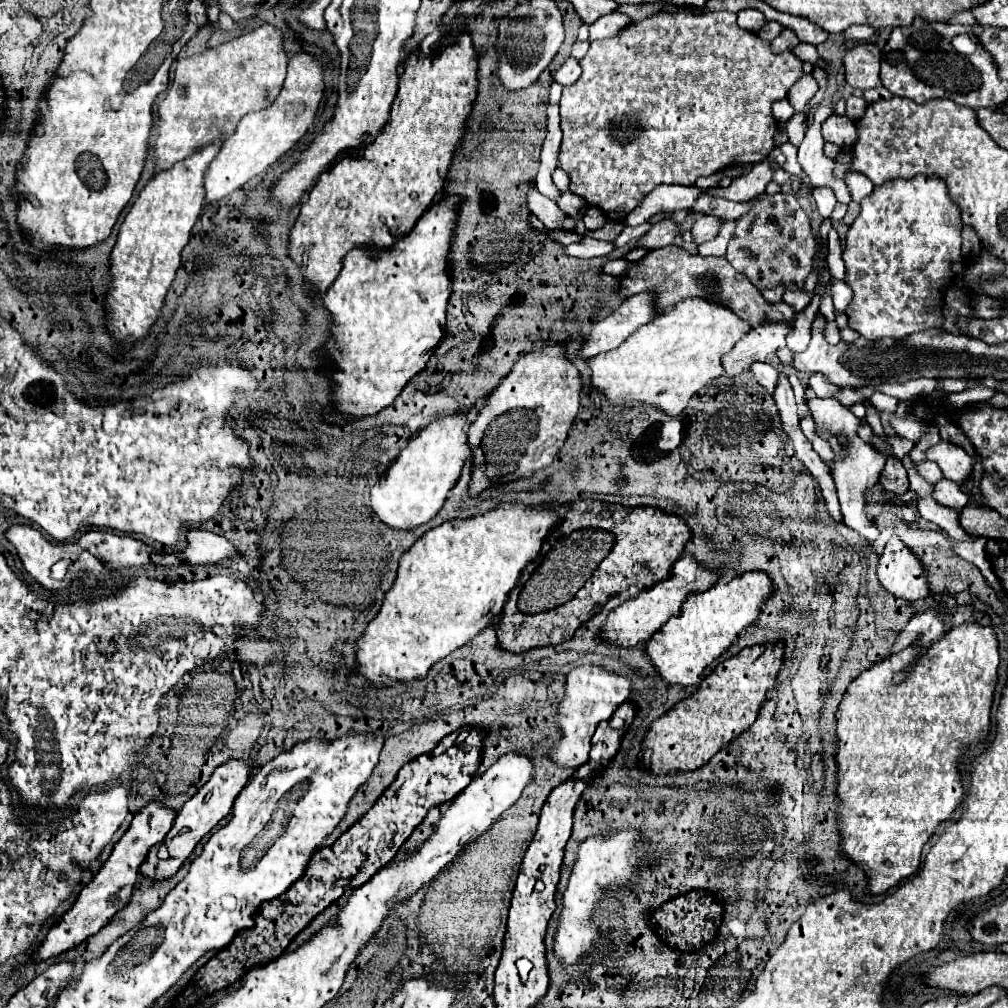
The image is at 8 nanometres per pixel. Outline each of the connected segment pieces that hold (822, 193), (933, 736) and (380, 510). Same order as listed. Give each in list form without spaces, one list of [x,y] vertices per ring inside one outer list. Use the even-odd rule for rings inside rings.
[[[816,188],[812,196],[816,202],[820,215],[829,218],[837,202],[834,192],[830,188]]]
[[[966,622],[966,624],[962,624],[962,626],[956,626],[956,628],[952,628],[942,640],[938,640],[936,644],[932,644],[930,648],[928,648],[928,652],[926,654],[922,654],[916,662],[914,662],[914,656],[918,656],[920,654],[920,648],[908,648],[908,650],[902,650],[900,654],[892,654],[892,658],[884,658],[882,662],[876,662],[872,668],[868,668],[866,672],[862,672],[850,686],[848,686],[848,692],[844,694],[844,700],[840,702],[840,706],[838,706],[838,710],[836,710],[836,766],[838,766],[838,778],[836,778],[836,796],[838,796],[838,800],[840,800],[840,804],[838,804],[838,816],[836,816],[836,822],[838,822],[838,832],[840,832],[840,846],[838,846],[838,850],[840,850],[840,854],[844,856],[844,858],[848,858],[850,862],[854,862],[854,864],[858,864],[862,870],[864,870],[864,874],[866,874],[866,878],[868,878],[868,886],[866,886],[866,890],[870,892],[870,894],[884,894],[886,890],[890,890],[892,886],[896,886],[900,880],[904,880],[904,878],[908,878],[908,876],[912,876],[916,870],[918,870],[918,866],[920,866],[920,854],[922,854],[922,848],[924,848],[924,844],[928,842],[928,838],[930,838],[930,834],[938,828],[938,824],[942,824],[942,822],[946,822],[950,816],[952,816],[952,812],[956,810],[956,806],[960,804],[960,800],[962,800],[962,780],[960,780],[960,774],[958,774],[958,756],[964,752],[964,748],[966,746],[970,746],[970,744],[978,744],[978,742],[982,742],[984,738],[986,738],[986,734],[988,734],[988,728],[990,728],[990,708],[992,708],[992,694],[994,694],[994,688],[996,688],[996,670],[998,670],[998,642],[996,642],[996,636],[994,636],[994,632],[990,630],[990,626],[982,626],[982,624],[976,624],[976,622]],[[910,662],[914,662],[914,668],[912,668],[912,672],[910,672],[910,676],[908,676],[908,680],[904,680],[904,682],[900,682],[900,684],[894,684],[892,682],[892,674],[894,672],[898,672],[898,670],[906,670],[906,666],[910,664]]]
[[[466,414],[438,418],[408,442],[394,464],[370,490],[372,512],[382,524],[392,530],[412,530],[430,522],[438,514],[448,492],[454,488],[464,462],[470,458],[470,446],[464,432],[468,424],[470,420]]]

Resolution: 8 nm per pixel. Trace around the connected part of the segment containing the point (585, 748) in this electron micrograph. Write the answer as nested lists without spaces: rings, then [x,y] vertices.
[[[578,666],[566,676],[566,692],[562,702],[558,702],[556,726],[562,738],[550,746],[544,756],[552,758],[560,768],[578,768],[588,762],[590,738],[602,720],[610,720],[614,710],[628,700],[630,680],[598,666]]]

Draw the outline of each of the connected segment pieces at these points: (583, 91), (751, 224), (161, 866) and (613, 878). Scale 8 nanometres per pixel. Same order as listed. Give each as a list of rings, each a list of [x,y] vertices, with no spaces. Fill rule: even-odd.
[[[726,10],[708,12],[708,14],[684,14],[684,12],[664,14],[664,12],[660,12],[652,18],[646,18],[636,24],[626,26],[614,38],[592,42],[588,54],[580,60],[580,66],[582,66],[580,80],[572,86],[566,86],[562,92],[562,98],[560,98],[562,144],[560,144],[560,152],[558,152],[558,164],[570,176],[570,192],[584,198],[590,206],[600,208],[612,222],[624,220],[658,184],[694,186],[698,176],[710,176],[718,170],[724,170],[724,168],[730,168],[736,164],[756,164],[760,160],[766,160],[768,152],[774,148],[774,136],[778,134],[778,122],[772,118],[770,106],[776,100],[786,98],[792,84],[804,74],[802,62],[792,52],[772,54],[770,42],[760,40],[754,32],[742,30],[736,24],[736,14],[726,12]]]
[[[780,192],[774,196],[762,194],[748,200],[752,208],[736,220],[736,230],[728,244],[726,260],[758,288],[784,286],[786,290],[804,290],[804,282],[812,272],[812,256],[816,242],[812,226],[796,196]]]
[[[234,760],[234,762],[226,762],[224,766],[218,766],[218,770],[212,774],[212,778],[176,812],[176,818],[172,822],[170,832],[166,834],[166,844],[168,844],[168,852],[170,858],[168,860],[160,860],[156,856],[158,846],[150,848],[144,864],[140,866],[140,876],[148,878],[152,882],[162,882],[172,878],[180,866],[190,858],[192,850],[196,848],[196,844],[202,840],[204,834],[208,834],[222,818],[226,818],[232,810],[232,802],[236,800],[236,794],[240,794],[240,790],[248,784],[248,776],[252,772],[252,766],[244,760]]]
[[[616,830],[610,834],[610,838],[590,838],[580,844],[578,858],[572,868],[572,876],[568,882],[568,888],[564,892],[564,908],[562,908],[562,920],[560,928],[554,940],[554,954],[562,960],[564,966],[576,964],[590,948],[596,944],[594,940],[602,934],[596,926],[592,926],[590,918],[594,912],[596,902],[600,900],[602,886],[614,886],[630,878],[634,868],[642,864],[642,854],[636,852],[634,840],[640,836],[638,830]]]

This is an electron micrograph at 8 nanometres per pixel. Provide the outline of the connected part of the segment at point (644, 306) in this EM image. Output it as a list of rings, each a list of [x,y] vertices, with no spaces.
[[[636,294],[628,298],[610,316],[592,324],[592,330],[584,340],[578,356],[592,358],[600,352],[614,350],[620,342],[624,342],[632,332],[636,332],[654,316],[654,294]]]

